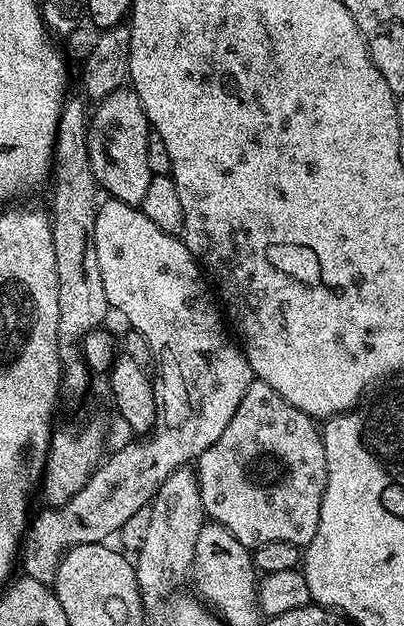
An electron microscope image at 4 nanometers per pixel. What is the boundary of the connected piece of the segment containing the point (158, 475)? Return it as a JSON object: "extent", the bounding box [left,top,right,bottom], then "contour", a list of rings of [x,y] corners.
{"extent":[19,198,255,584],"contour":[[[110,198],[98,206],[91,238],[95,241],[95,257],[99,257],[103,293],[107,293],[110,308],[116,314],[118,311],[132,330],[147,337],[147,345],[151,345],[159,371],[161,367],[157,423],[151,434],[142,438],[145,439],[142,443],[129,443],[119,448],[110,459],[108,456],[94,471],[87,485],[71,497],[71,501],[32,516],[19,548],[19,567],[25,570],[22,572],[28,578],[47,584],[52,584],[57,567],[69,548],[106,542],[110,538],[108,535],[127,526],[140,511],[142,514],[148,508],[157,495],[159,485],[163,485],[173,471],[192,464],[203,452],[211,449],[211,445],[219,441],[223,429],[227,429],[231,417],[235,417],[235,409],[239,409],[243,393],[247,393],[255,381],[251,365],[223,318],[222,308],[202,272],[201,264],[187,249],[184,238],[163,233],[159,225],[153,224],[142,213],[140,206]]]}

